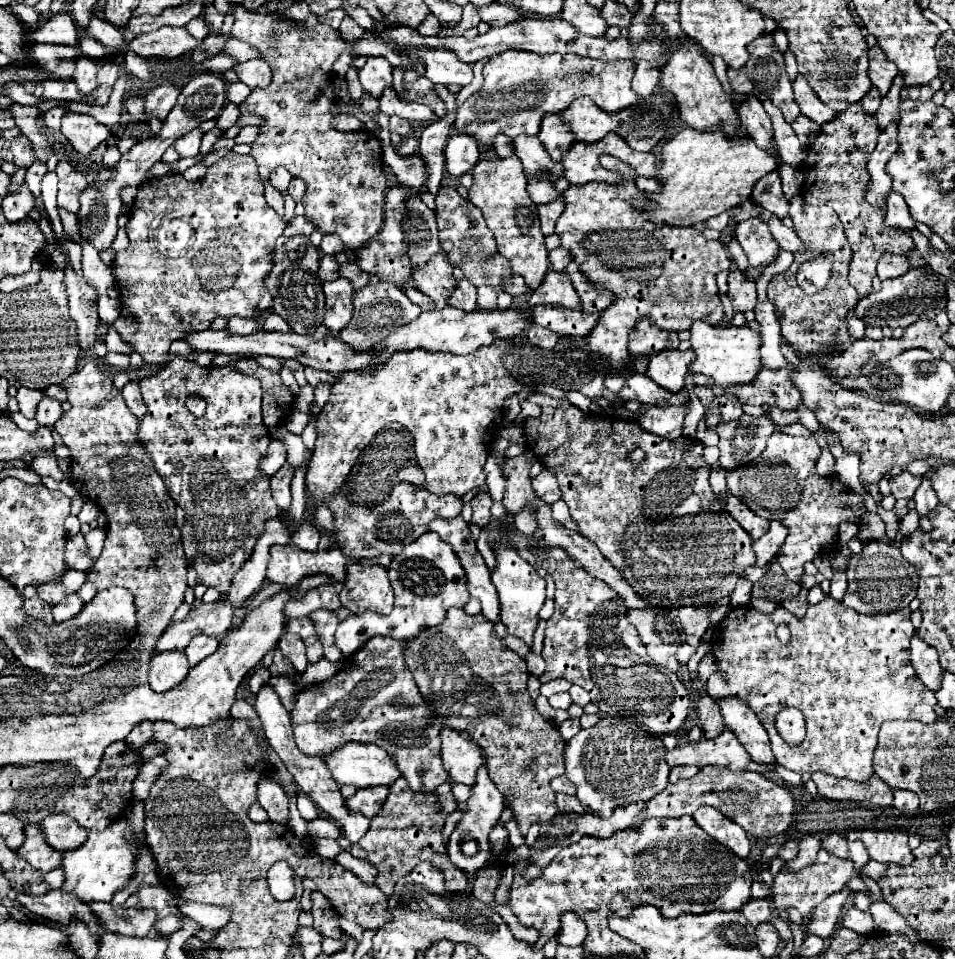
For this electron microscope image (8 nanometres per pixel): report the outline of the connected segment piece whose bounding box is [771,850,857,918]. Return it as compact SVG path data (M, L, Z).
M819 850L815 864L803 868L801 872L795 872L795 874L779 872L775 876L775 884L771 888L773 904L777 910L797 908L803 914L803 918L811 918L811 912L817 908L817 904L821 904L821 900L825 900L829 894L835 894L837 890L841 890L855 872L857 870L853 870L853 862L845 862L825 850Z

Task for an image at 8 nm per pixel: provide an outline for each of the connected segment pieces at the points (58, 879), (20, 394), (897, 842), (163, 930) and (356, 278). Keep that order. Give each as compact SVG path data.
M61 868L51 870L51 872L45 874L45 882L49 882L49 886L51 886L53 890L59 890L59 888L63 886L63 882L65 882L65 872L63 872Z
M19 388L17 390L17 402L19 410L25 418L33 418L37 412L37 404L41 402L43 392L41 390L29 390L29 388Z
M849 830L849 840L861 840L871 856L871 860L907 866L913 862L911 848L907 846L905 832L889 832L889 830Z
M167 916L167 918L161 918L161 920L153 926L153 930L155 930L157 934L173 934L173 932L177 932L179 926L181 926L181 922L179 922L177 916Z
M343 264L343 266L341 266L341 276L347 278L357 290L369 284L369 274L361 272L355 264Z

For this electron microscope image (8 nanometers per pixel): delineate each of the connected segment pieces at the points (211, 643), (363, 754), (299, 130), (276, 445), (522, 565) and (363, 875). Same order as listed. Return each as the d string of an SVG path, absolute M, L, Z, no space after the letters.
M197 636L189 642L189 646L185 648L185 654L189 658L191 666L197 666L201 660L205 660L207 656L211 656L215 650L219 648L217 638L211 636Z
M345 744L327 758L327 766L341 786L391 786L401 776L393 756L373 744Z
M233 6L233 16L235 16L235 24L231 28L233 38L262 40L262 32L265 32L265 40L277 36L277 48L257 48L263 60L269 62L269 66L273 68L271 84L263 90L255 88L251 96L239 106L241 114L253 112L265 120L261 126L261 134L255 140L253 150L251 150L251 156L257 162L263 185L269 181L271 170L275 170L277 166L287 168L293 174L293 178L299 178L307 184L307 192L303 196L305 216L311 218L323 234L337 234L347 246L347 250L361 248L383 226L387 170L381 158L381 142L377 140L373 132L371 134L369 132L337 132L331 128L333 114L329 110L331 110L331 104L335 104L331 66L345 52L347 44L327 24L317 24L309 30L301 30L301 26L293 26L293 22L285 22L285 20L275 22L273 14L249 12L249 10L241 10L239 6Z
M271 440L267 454L259 462L259 470L263 476L271 478L285 464L285 446L279 440Z
M499 546L495 550L495 558L497 558L497 568L491 574L491 582L495 584L497 594L499 594L501 622L505 624L505 628L511 636L521 638L531 648L533 646L533 632L539 622L537 614L545 602L545 580L511 546Z
M341 852L335 860L341 862L341 866L345 866L347 870L351 870L357 878L361 878L361 882L365 882L365 884L375 884L375 876L377 876L379 872L377 872L377 868L371 866L369 862L359 860L359 858L351 856L349 852Z

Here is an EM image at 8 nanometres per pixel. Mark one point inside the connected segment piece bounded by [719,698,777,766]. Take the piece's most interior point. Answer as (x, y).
(738, 717)

